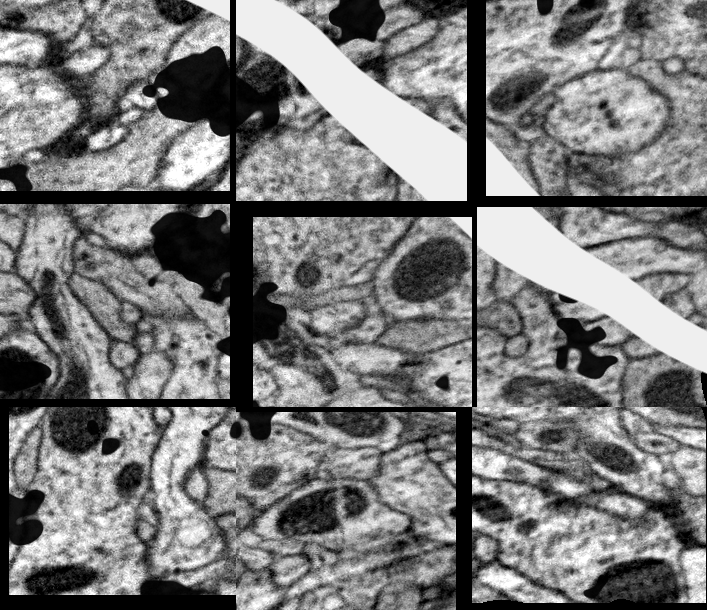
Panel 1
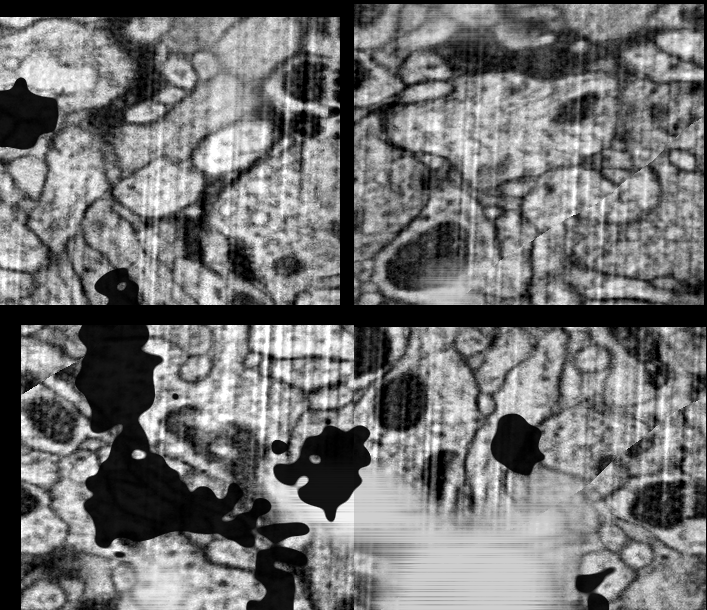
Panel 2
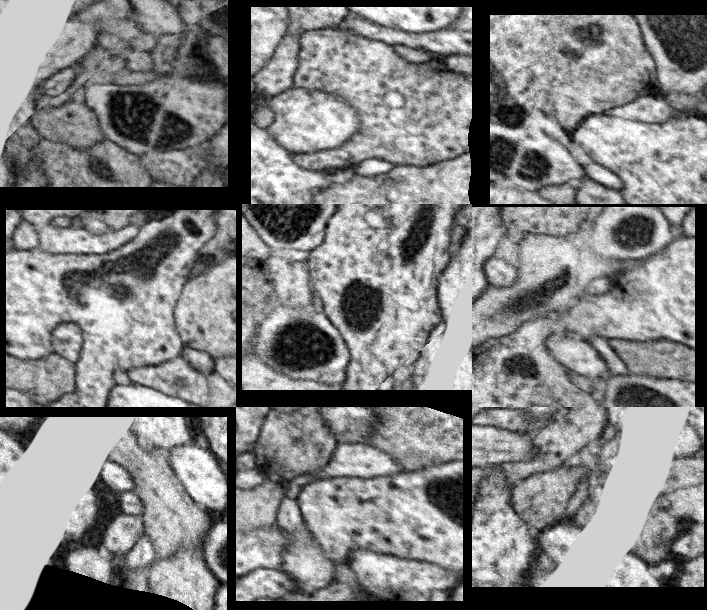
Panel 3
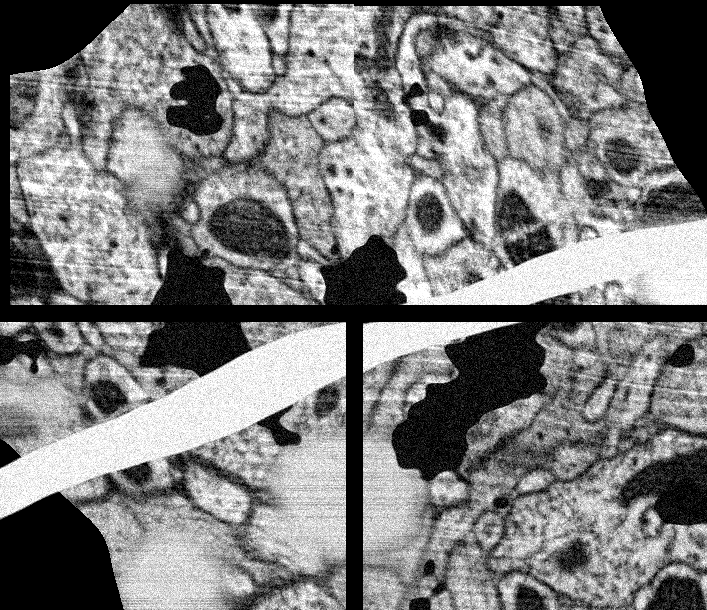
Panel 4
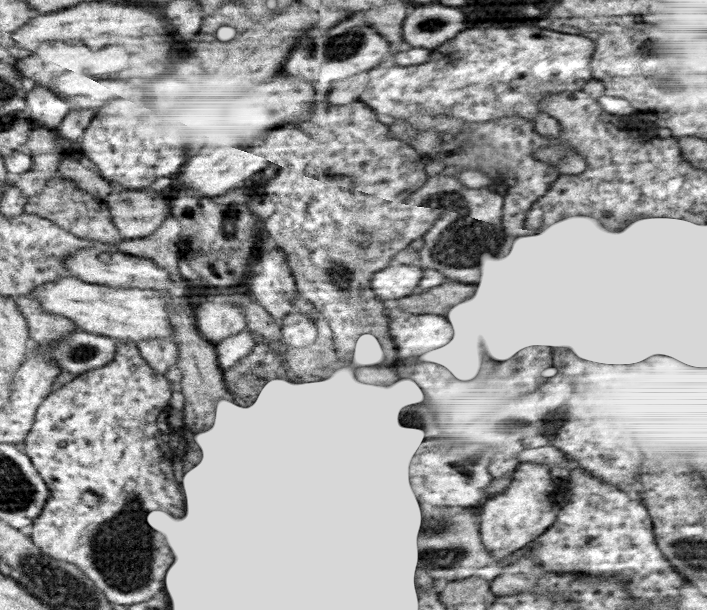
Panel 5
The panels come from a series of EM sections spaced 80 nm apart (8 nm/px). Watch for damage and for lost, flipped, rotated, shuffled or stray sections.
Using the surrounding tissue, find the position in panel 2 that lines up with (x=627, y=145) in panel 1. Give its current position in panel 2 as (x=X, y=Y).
(x=627, y=223)

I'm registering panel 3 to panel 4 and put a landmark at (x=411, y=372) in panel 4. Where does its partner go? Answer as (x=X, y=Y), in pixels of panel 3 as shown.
(x=536, y=284)

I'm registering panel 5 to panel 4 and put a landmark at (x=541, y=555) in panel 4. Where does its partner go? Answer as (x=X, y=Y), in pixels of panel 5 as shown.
(x=108, y=383)

